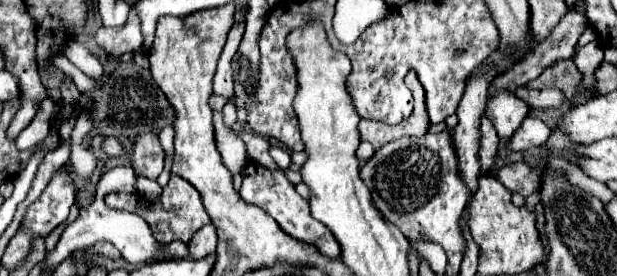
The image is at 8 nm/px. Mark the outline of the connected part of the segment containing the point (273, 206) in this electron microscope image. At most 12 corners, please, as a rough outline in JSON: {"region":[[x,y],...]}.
{"region":[[248,161],[240,195],[326,257],[340,243],[282,169]]}

